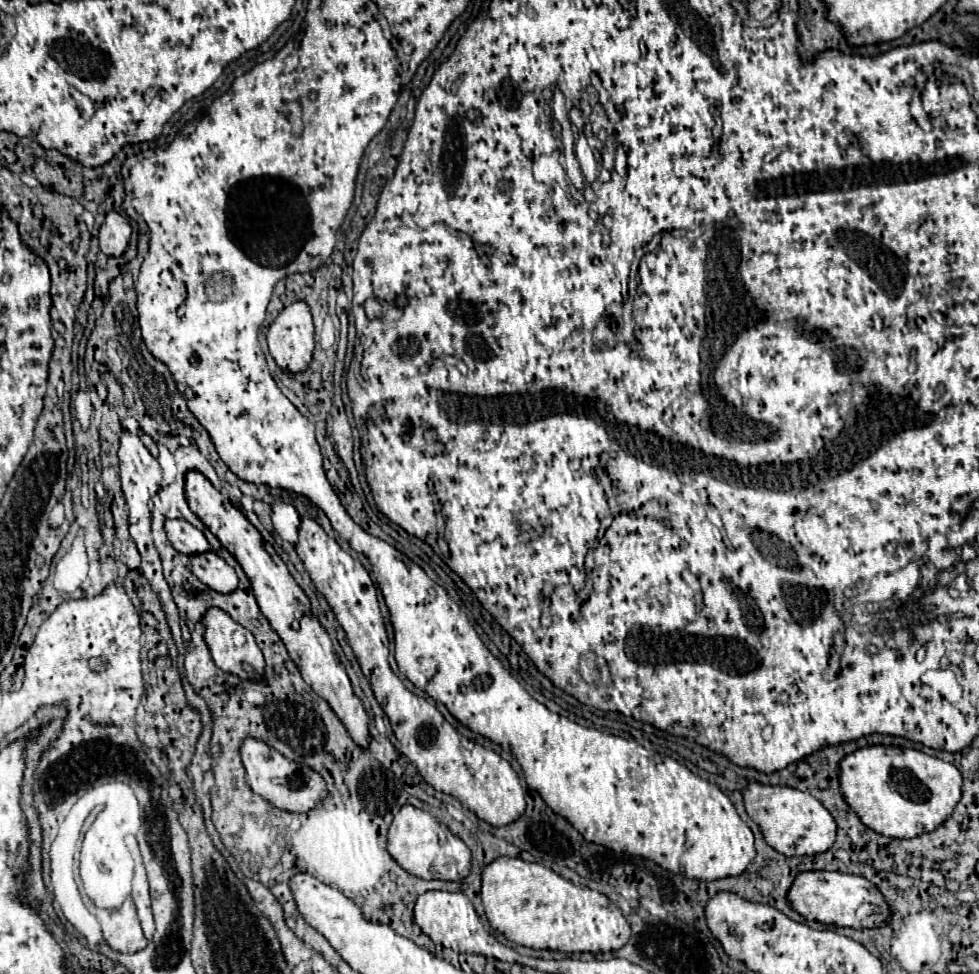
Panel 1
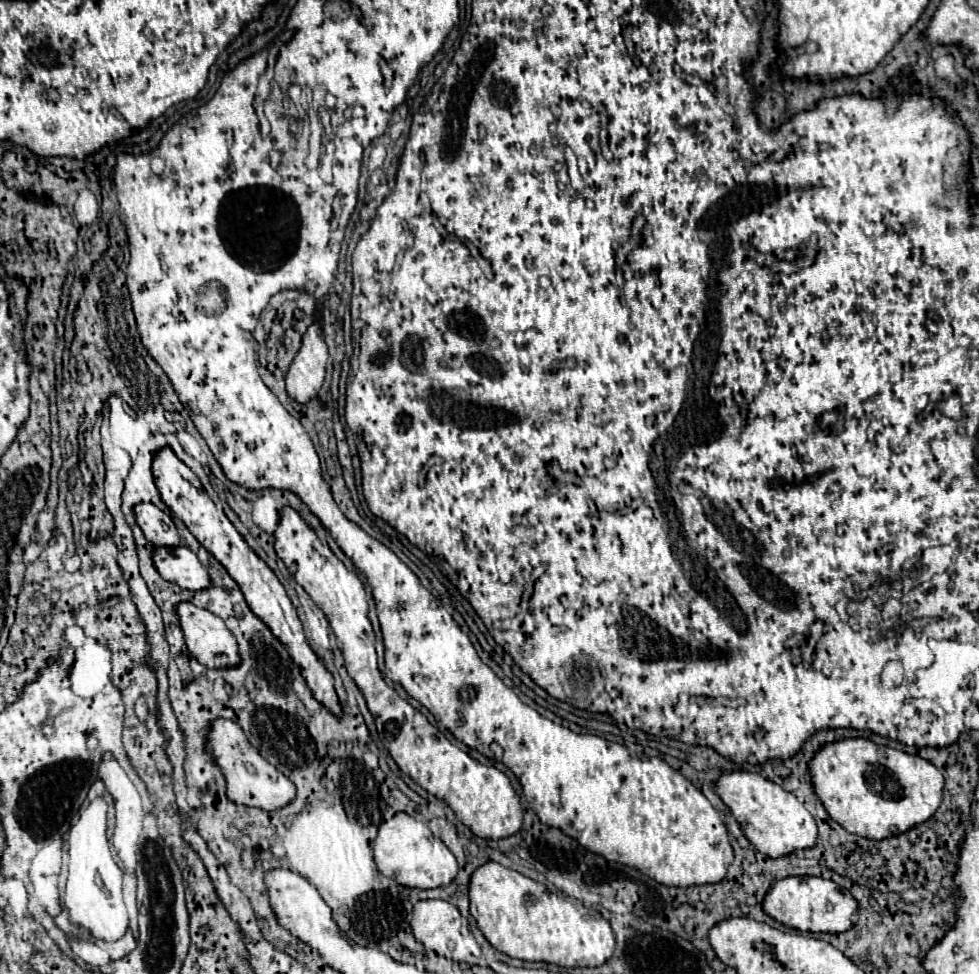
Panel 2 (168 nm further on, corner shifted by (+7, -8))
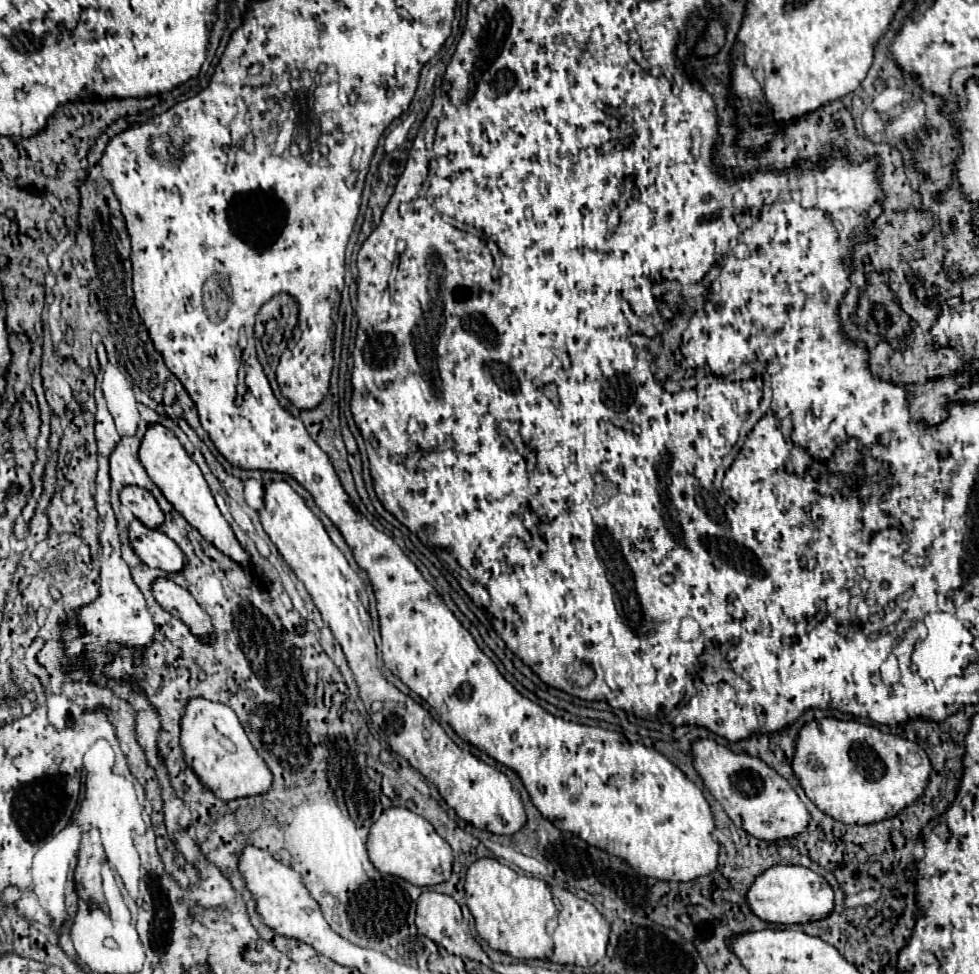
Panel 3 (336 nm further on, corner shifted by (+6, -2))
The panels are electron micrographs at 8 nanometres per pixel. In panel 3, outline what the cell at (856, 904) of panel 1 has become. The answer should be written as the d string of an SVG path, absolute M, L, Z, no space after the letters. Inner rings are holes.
M774 865L760 873L750 885L750 893L746 893L746 901L752 913L768 923L792 925L792 923L808 923L822 917L828 917L834 903L832 903L832 889L824 877L816 875L808 867L800 865Z

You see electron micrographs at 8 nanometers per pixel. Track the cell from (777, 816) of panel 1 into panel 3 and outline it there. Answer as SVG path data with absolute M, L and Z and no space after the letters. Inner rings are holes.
M714 739L694 741L692 757L694 769L702 777L706 789L722 805L722 809L736 827L742 827L746 833L762 841L794 837L806 829L810 815L804 803L794 793L790 783L774 769L770 769L762 759L746 753L734 753L726 745L716 743Z

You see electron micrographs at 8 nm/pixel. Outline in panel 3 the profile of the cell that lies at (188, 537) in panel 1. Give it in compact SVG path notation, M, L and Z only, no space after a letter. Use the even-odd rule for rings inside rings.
M128 485L120 493L120 503L124 507L130 507L134 517L138 517L150 529L160 527L162 521L164 521L164 513L162 513L162 509L158 507L156 499L152 497L152 493L148 489Z

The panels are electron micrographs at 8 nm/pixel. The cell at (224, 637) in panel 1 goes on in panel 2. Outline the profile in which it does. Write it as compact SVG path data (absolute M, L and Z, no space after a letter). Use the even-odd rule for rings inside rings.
M179 603L177 605L177 615L179 615L179 623L181 629L185 633L185 643L187 649L191 651L191 655L205 667L209 669L225 669L225 667L239 667L241 665L241 655L239 655L239 647L237 647L237 639L233 637L233 633L225 627L223 619L213 615L207 609L195 607L193 603Z

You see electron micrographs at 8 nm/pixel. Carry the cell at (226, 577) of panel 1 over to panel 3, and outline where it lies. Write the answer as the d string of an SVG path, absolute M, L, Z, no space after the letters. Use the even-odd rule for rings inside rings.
M132 519L132 523L128 525L128 539L134 553L148 567L158 567L166 573L176 573L184 567L184 553L162 531L150 529L142 525L142 521Z

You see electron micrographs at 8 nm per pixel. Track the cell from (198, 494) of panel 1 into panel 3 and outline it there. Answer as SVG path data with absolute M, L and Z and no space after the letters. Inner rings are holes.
M160 423L148 425L148 429L144 433L144 439L140 443L140 449L138 449L138 457L140 457L140 463L146 469L148 477L156 483L156 487L164 493L164 497L174 505L174 509L192 527L196 527L200 531L200 535L204 539L208 539L210 543L214 543L224 555L232 557L242 567L246 567L246 569L252 567L248 553L240 547L238 539L232 533L232 527L222 517L222 513L220 513L220 509L218 509L218 505L216 505L216 501L214 501L214 497L210 493L210 487L208 487L208 483L206 483L200 467L188 457L188 453L180 445L178 437L170 429L166 429Z

